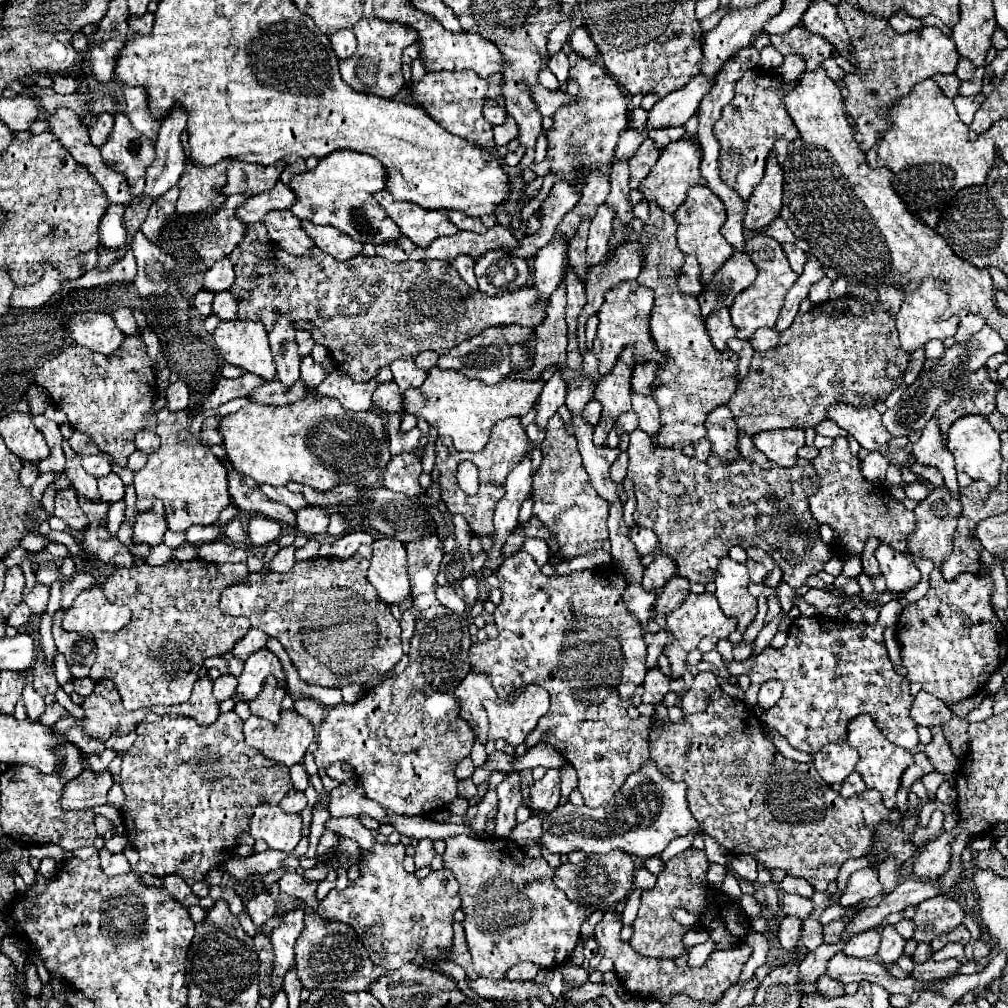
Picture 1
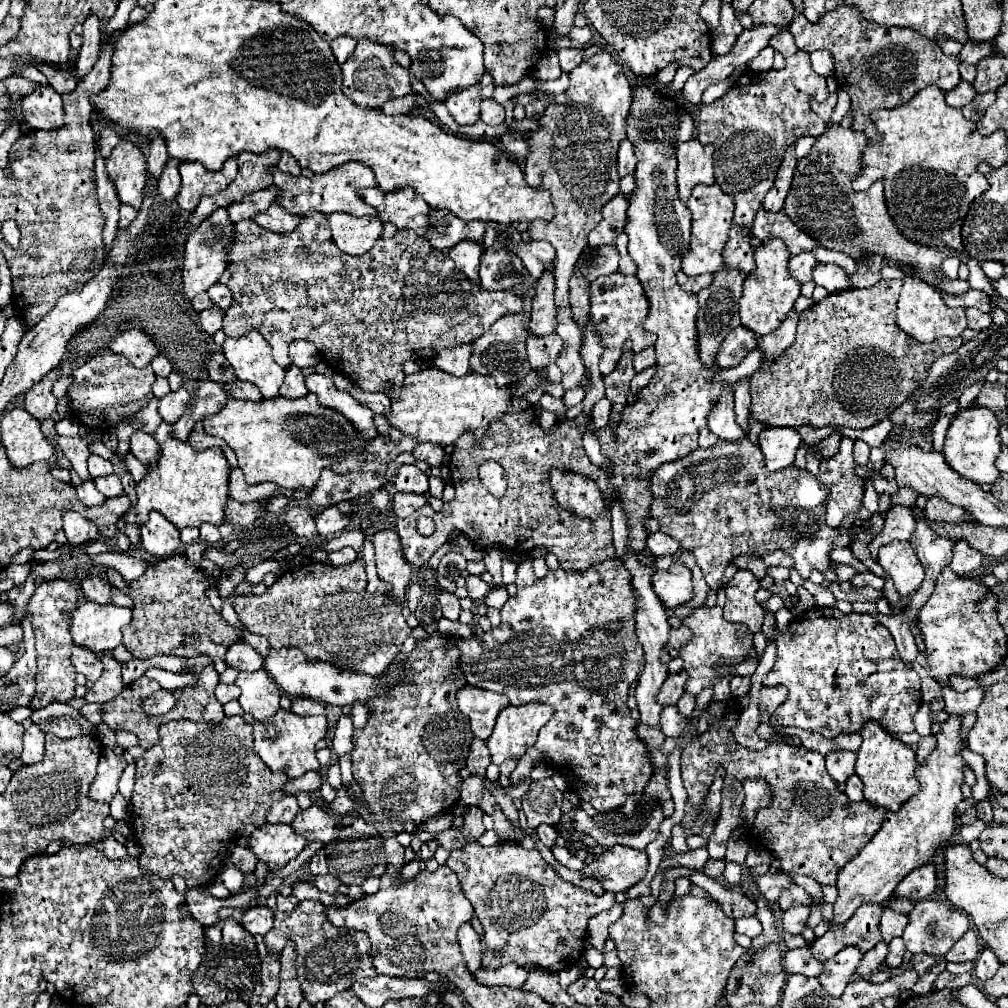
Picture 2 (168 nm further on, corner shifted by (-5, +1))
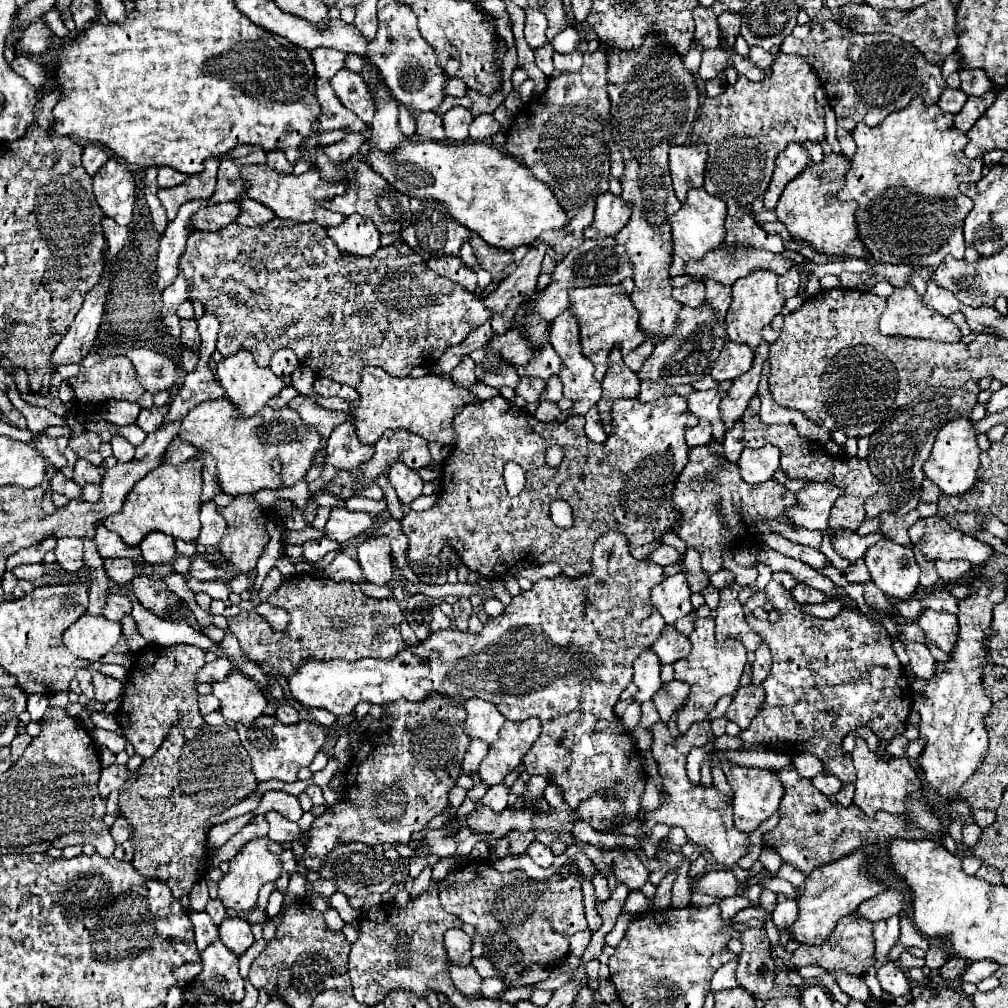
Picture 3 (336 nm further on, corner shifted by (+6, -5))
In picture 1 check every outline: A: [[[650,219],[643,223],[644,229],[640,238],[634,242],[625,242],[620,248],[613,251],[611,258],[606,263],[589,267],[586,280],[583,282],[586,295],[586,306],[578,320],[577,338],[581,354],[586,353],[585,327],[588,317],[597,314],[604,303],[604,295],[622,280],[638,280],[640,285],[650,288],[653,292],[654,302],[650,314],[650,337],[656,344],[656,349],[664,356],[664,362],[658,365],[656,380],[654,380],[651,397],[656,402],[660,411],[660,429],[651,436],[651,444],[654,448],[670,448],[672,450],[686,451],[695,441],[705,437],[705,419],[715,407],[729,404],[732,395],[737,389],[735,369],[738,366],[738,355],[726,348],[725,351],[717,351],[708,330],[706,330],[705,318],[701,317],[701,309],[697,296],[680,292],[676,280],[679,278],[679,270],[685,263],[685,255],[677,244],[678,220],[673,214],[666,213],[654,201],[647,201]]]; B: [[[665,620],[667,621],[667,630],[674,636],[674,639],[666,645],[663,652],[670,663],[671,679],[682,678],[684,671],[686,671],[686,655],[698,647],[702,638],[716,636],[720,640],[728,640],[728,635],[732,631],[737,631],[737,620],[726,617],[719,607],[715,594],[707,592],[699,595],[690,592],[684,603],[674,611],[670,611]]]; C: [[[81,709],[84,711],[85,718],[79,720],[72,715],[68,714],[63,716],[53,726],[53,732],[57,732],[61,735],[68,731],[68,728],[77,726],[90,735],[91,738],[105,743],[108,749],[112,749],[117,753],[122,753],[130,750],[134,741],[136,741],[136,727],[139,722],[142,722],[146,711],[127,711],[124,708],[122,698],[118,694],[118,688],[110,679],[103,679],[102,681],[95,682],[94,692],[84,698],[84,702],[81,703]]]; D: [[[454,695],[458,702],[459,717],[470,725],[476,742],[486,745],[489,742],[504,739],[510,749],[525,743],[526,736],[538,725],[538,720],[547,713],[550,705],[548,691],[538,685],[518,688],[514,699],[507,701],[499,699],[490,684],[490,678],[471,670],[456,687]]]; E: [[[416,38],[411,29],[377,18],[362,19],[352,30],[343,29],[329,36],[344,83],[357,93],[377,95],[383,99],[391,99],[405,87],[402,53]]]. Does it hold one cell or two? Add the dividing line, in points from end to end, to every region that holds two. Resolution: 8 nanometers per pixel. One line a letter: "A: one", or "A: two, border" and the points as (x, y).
A: two, border (637, 241), (640, 244), (640, 254), (642, 256), (641, 268), (637, 274), (637, 279)
B: one
C: two, border (134, 732), (113, 735), (105, 743)
D: two, border (497, 698), (488, 698), (482, 703), (488, 720), (486, 734), (488, 742)
E: two, border (352, 30), (356, 40), (355, 50), (350, 56), (339, 60)

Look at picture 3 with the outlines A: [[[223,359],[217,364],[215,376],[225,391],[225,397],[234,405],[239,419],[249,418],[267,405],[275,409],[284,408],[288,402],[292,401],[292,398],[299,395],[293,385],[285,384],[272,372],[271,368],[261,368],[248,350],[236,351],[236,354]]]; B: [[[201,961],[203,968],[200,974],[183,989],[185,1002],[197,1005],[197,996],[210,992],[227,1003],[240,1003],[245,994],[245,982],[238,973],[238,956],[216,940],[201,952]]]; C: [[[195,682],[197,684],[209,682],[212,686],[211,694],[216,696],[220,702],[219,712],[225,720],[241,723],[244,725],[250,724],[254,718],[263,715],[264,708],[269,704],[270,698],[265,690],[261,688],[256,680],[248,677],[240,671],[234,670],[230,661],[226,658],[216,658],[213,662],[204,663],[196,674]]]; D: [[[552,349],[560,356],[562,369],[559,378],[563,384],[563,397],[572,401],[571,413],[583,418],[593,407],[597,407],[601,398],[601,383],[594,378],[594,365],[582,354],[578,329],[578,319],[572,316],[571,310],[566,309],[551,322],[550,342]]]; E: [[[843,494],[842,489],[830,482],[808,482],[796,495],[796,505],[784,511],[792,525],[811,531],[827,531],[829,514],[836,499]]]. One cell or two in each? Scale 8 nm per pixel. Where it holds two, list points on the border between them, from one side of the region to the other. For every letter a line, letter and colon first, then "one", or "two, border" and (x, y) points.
A: two, border (286, 384), (267, 402), (268, 404)
B: one
C: two, border (233, 670), (222, 680), (210, 683)
D: one
E: one

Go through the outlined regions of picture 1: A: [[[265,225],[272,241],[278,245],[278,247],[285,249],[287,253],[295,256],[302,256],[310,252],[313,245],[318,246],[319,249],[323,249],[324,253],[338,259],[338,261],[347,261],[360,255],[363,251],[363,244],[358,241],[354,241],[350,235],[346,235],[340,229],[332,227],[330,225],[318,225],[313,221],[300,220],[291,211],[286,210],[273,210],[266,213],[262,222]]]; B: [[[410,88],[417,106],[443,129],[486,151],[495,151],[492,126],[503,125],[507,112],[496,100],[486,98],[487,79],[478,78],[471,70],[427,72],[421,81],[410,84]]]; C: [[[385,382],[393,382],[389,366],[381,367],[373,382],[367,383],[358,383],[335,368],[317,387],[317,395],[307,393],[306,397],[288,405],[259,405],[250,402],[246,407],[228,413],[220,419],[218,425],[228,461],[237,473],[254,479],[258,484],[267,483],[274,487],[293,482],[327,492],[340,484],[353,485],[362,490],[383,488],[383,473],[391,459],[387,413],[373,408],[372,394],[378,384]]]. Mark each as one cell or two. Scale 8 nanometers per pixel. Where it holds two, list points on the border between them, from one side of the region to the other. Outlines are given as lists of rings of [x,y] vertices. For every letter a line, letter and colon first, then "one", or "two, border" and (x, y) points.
A: two, border (302, 220), (301, 226), (315, 243)
B: two, border (486, 98), (481, 108), (481, 114), (493, 125)
C: two, border (317, 395), (320, 394), (336, 399), (345, 408), (351, 410), (360, 411), (372, 408)

